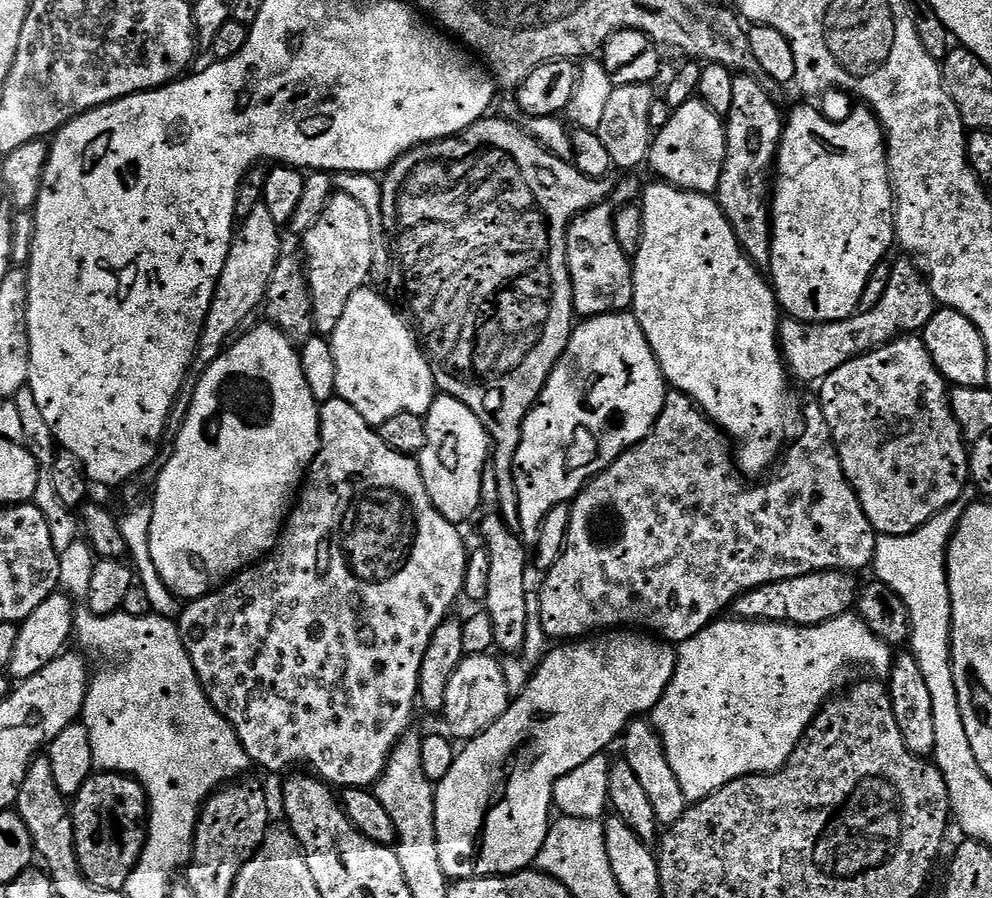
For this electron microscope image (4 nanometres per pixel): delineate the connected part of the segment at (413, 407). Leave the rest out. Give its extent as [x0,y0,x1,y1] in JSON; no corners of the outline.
[330,286,438,426]

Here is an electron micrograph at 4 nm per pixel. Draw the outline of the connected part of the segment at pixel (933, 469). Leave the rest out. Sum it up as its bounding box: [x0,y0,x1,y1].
[818,335,970,536]

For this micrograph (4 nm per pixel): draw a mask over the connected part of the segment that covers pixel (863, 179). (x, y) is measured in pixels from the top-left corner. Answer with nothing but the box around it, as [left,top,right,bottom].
[770,104,896,324]

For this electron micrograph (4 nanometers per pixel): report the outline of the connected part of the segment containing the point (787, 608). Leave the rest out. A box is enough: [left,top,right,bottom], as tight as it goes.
[731,569,859,628]

